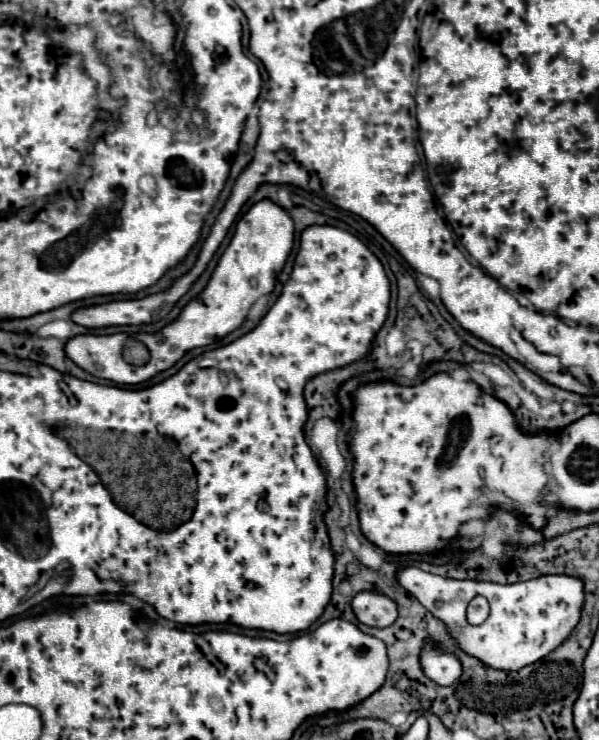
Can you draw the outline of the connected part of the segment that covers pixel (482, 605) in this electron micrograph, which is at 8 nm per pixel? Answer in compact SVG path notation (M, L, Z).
M476 596L470 604L470 620L486 620L488 618L488 600L484 596Z

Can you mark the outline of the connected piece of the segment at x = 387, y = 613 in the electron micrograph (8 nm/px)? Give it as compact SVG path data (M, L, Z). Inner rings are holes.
M370 592L370 618L358 618L358 620L366 626L386 628L396 620L396 604L380 592Z

